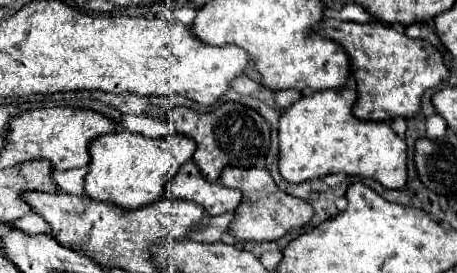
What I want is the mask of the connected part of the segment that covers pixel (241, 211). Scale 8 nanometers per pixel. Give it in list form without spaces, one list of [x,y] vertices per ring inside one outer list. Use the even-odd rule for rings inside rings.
[[[224,167],[220,173],[220,183],[224,187],[242,191],[242,203],[236,209],[236,219],[232,221],[232,227],[228,227],[228,233],[240,241],[276,241],[288,231],[300,229],[312,217],[312,207],[306,201],[280,191],[266,169]]]

